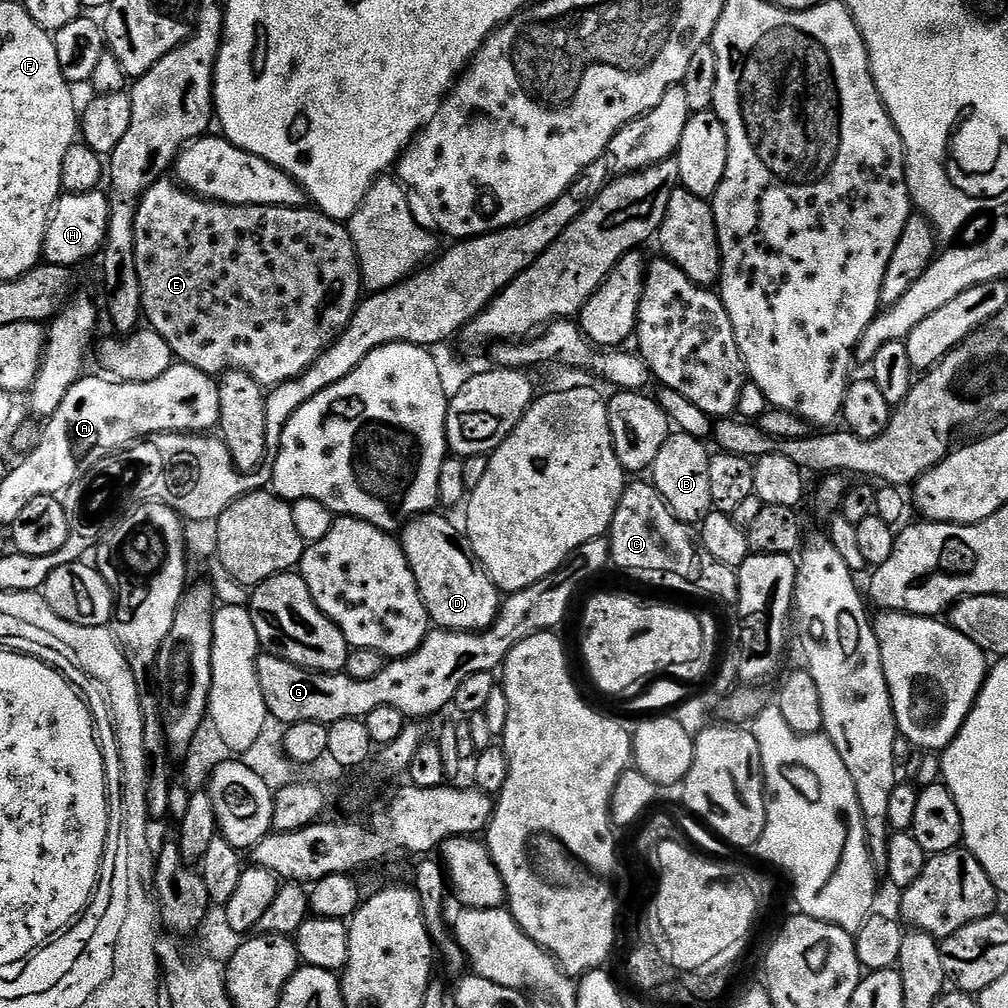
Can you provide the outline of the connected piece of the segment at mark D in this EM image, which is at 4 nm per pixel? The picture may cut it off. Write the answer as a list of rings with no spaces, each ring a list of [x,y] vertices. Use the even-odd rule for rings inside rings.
[[[415,516],[402,529],[402,547],[418,582],[428,619],[437,629],[483,632],[500,613],[502,593],[472,552],[472,543],[444,516]]]

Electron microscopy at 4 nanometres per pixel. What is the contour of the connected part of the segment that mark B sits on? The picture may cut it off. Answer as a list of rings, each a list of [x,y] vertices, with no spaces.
[[[679,430],[673,431],[667,442],[658,450],[650,469],[651,483],[668,504],[668,509],[685,524],[699,525],[713,511],[710,498],[710,452],[707,452],[705,441],[694,438]]]

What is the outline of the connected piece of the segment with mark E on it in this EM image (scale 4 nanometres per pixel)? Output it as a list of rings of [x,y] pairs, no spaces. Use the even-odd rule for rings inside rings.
[[[168,178],[157,180],[136,204],[134,222],[134,258],[140,279],[140,307],[147,327],[157,332],[170,346],[173,357],[216,378],[226,372],[245,372],[265,390],[277,388],[282,382],[298,378],[330,345],[344,333],[356,306],[362,299],[360,264],[356,261],[354,242],[341,221],[331,220],[308,206],[279,208],[278,206],[238,206],[219,204],[216,200],[201,200]]]

